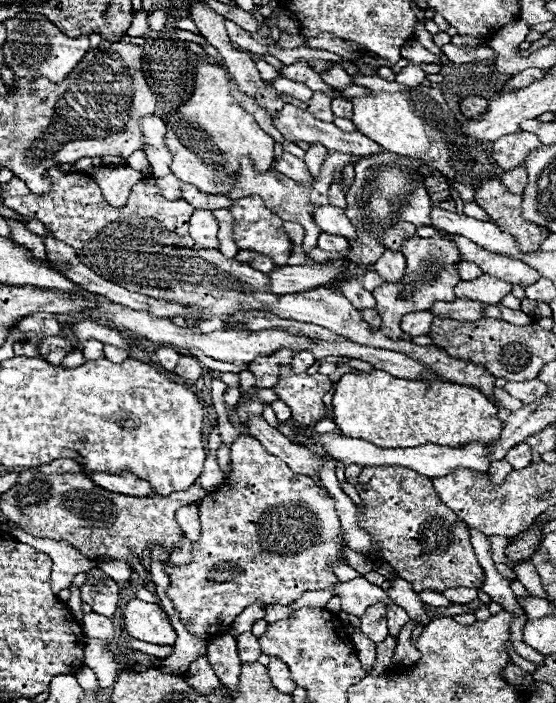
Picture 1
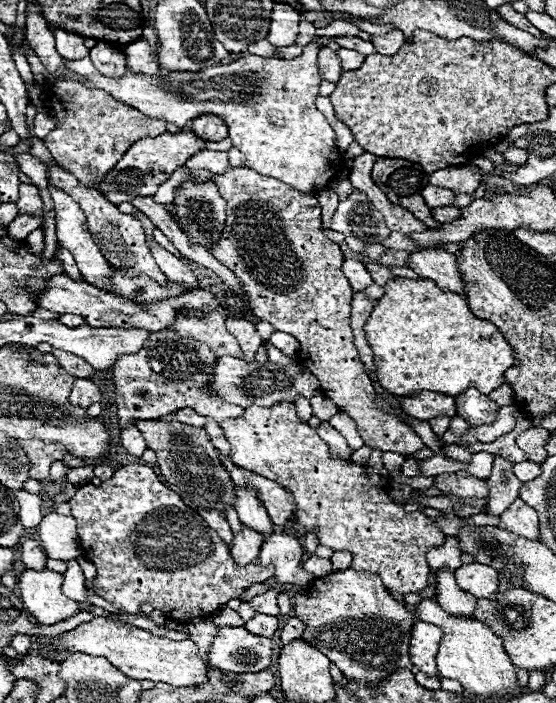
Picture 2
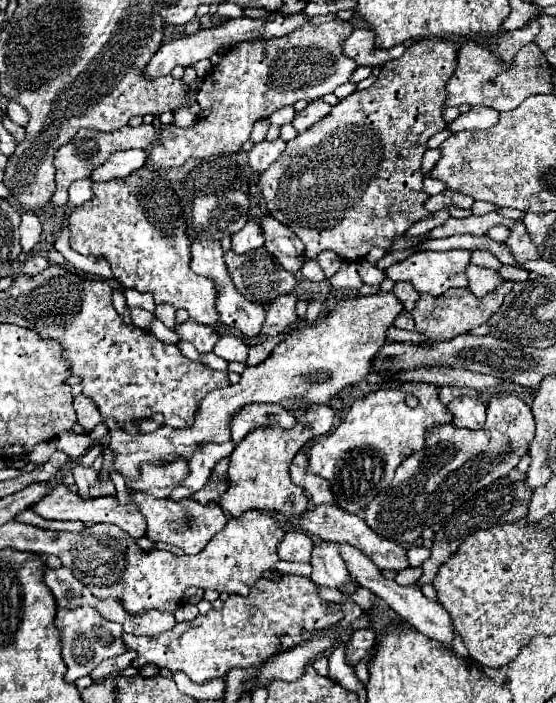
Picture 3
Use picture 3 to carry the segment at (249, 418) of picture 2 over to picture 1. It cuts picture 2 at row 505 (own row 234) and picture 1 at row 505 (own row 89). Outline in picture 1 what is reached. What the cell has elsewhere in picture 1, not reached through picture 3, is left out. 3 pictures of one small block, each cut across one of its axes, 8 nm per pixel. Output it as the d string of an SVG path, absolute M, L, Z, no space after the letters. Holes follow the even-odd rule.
M404 466L364 468L356 490L366 508L360 508L360 526L366 528L382 548L382 558L400 578L410 582L416 592L442 592L448 588L480 588L484 572L470 544L470 530L460 518L440 502L432 480Z

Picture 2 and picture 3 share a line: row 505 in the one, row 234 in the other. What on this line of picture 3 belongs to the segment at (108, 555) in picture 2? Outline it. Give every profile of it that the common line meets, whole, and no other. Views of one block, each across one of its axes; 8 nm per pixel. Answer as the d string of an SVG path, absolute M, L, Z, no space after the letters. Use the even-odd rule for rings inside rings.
M140 168L126 178L92 184L92 190L94 190L94 198L90 202L86 202L84 206L74 208L72 214L68 216L72 250L76 250L84 256L104 256L112 266L114 278L122 286L134 288L138 292L152 292L156 304L168 302L174 308L184 308L184 310L188 310L192 320L198 320L200 324L208 324L208 326L216 328L220 322L216 304L214 304L216 288L208 278L192 274L188 268L190 240L186 236L186 224L184 224L180 200L174 194L174 190L170 188L168 178L160 172Z

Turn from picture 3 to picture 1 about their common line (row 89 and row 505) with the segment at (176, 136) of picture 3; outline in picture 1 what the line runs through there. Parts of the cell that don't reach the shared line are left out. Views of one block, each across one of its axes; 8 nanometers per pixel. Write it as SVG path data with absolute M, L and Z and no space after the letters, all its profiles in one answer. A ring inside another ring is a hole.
M246 402L236 410L240 420L240 436L230 446L232 472L224 486L208 494L200 504L202 536L192 546L192 562L184 568L164 568L172 584L166 590L174 602L182 622L188 622L188 630L202 638L212 640L218 632L226 630L234 618L250 604L282 604L290 606L308 590L328 590L340 584L332 572L332 564L344 562L342 558L342 526L336 514L334 496L326 496L326 490L314 484L312 478L292 474L284 462L270 456L264 446L248 434L244 424L252 416L262 416L262 402Z

